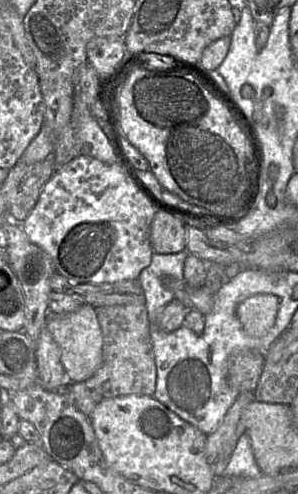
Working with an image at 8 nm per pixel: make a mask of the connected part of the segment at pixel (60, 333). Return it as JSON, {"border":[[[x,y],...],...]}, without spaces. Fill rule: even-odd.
{"border":[[[83,304],[71,313],[49,314],[46,327],[60,348],[61,363],[71,382],[85,381],[97,372],[103,361],[103,337],[95,307]]]}

